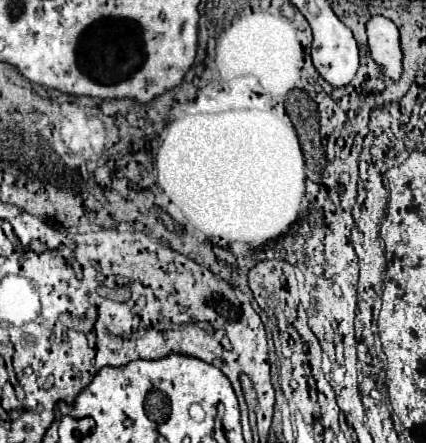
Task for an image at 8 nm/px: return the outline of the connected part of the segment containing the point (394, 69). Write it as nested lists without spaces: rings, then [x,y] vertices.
[[[371,16],[365,26],[373,62],[381,68],[383,76],[397,82],[403,74],[403,50],[399,28],[385,16]]]

